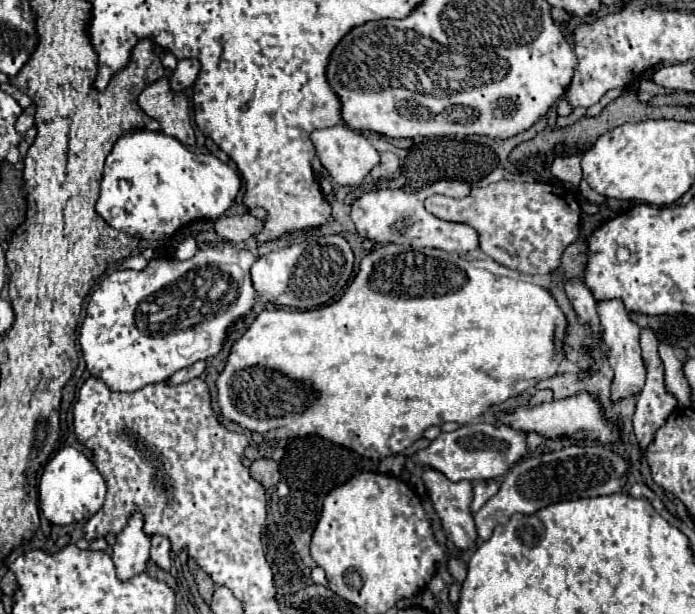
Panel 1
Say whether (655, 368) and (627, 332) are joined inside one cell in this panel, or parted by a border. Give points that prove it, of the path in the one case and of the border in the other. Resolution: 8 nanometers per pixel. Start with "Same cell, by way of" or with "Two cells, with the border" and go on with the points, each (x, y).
Two cells, with the border (637, 396), (640, 394), (640, 391), (642, 391), (642, 389), (644, 388), (645, 380), (647, 377), (647, 369), (641, 354), (641, 328)

